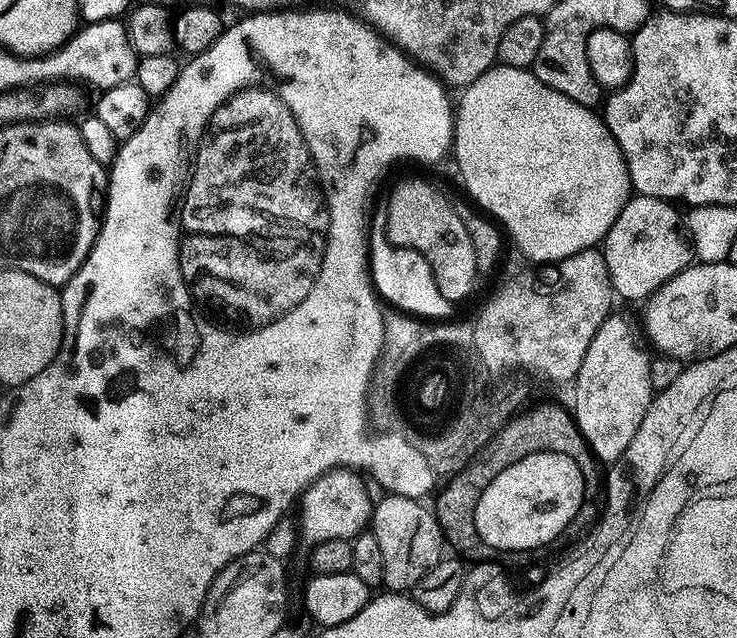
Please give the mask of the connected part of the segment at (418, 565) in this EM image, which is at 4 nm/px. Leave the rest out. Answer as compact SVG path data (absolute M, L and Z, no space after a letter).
M391 494L381 497L381 500L375 501L370 530L374 538L378 538L378 547L382 549L383 587L389 593L404 594L415 588L426 570L433 568L445 555L444 536L440 532L433 509L423 508L420 500Z

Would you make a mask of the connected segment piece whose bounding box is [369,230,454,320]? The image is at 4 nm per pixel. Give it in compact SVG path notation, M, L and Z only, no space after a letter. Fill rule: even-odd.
M373 233L369 239L369 275L379 297L387 300L395 309L424 320L444 320L451 314L453 303L441 296L432 265L426 262L420 252L404 247L395 247L387 240L387 233Z

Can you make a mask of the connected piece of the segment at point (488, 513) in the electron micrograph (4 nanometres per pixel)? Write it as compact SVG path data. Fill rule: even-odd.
M539 452L538 454L526 454L526 458L518 458L514 462L514 466L506 466L506 470L502 470L495 478L486 486L486 490L480 492L478 498L478 510L476 511L476 525L478 526L478 534L481 541L485 545L488 544L492 548L497 548L500 552L524 552L520 554L528 554L531 548L540 548L543 544L548 544L551 540L556 540L568 528L568 523L575 518L580 512L580 507L584 504L586 493L584 491L584 479L582 478L582 470L578 470L578 462L574 462L574 458L570 458L566 454L554 454L553 452Z

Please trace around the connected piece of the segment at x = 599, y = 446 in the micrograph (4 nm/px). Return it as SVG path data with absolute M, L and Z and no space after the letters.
M609 314L598 326L598 334L594 334L594 342L590 342L574 381L576 424L597 461L608 466L615 464L626 446L634 442L634 434L638 434L654 395L650 382L653 357L640 345L635 326L626 317L616 315Z

